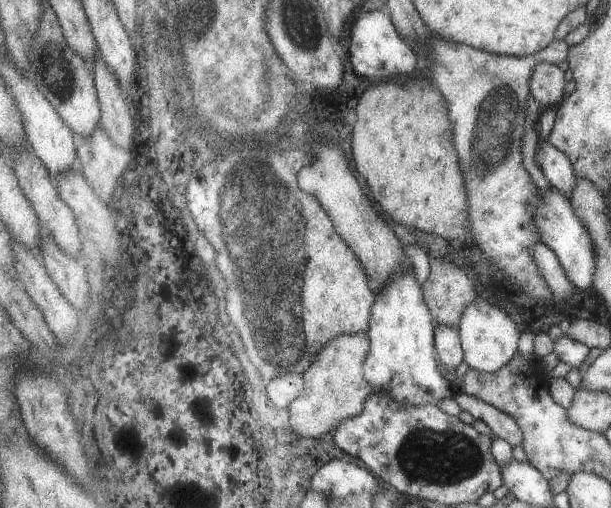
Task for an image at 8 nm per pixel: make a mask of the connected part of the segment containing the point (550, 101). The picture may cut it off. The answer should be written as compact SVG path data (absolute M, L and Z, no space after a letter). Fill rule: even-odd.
M548 62L537 64L531 77L532 97L538 101L540 110L547 107L557 108L565 95L565 85L570 78L570 71L565 65Z

